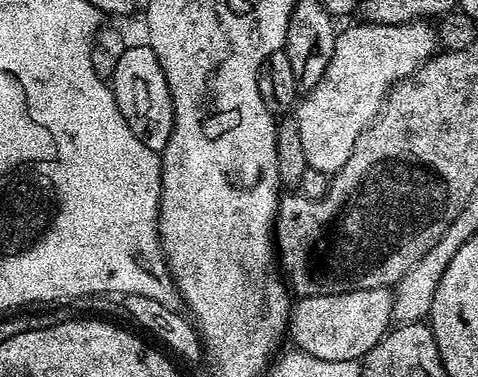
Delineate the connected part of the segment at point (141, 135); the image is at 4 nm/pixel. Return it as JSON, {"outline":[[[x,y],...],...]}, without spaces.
{"outline":[[[147,44],[129,45],[116,64],[110,86],[115,94],[115,101],[118,102],[118,108],[134,136],[144,146],[161,153],[173,130],[173,102],[165,72],[152,48]]]}

